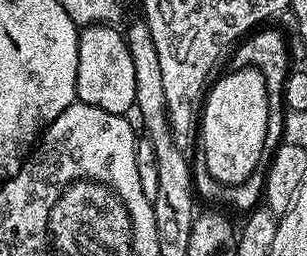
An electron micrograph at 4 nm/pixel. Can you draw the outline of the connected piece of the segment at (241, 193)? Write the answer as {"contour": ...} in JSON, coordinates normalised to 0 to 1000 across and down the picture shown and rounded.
{"contour":[[[863,102],[847,117],[808,129],[756,191],[756,203],[762,199],[759,242],[752,242],[759,266],[827,266],[844,273],[844,289],[857,297],[857,320],[870,336],[870,398],[876,402],[870,539],[857,555],[857,602],[844,602],[844,633],[831,648],[831,664],[818,664],[818,680],[805,680],[805,695],[792,715],[756,723],[743,738],[749,805],[759,813],[798,813],[795,820],[821,820],[840,809],[844,785],[853,777],[863,746],[863,699],[876,676],[889,605],[902,594],[906,563],[919,559],[922,547],[919,516],[935,434],[925,352],[928,324],[938,320],[948,285],[948,258],[941,258],[941,172],[928,160],[922,129],[899,125],[896,113],[876,105],[889,102]]]}

